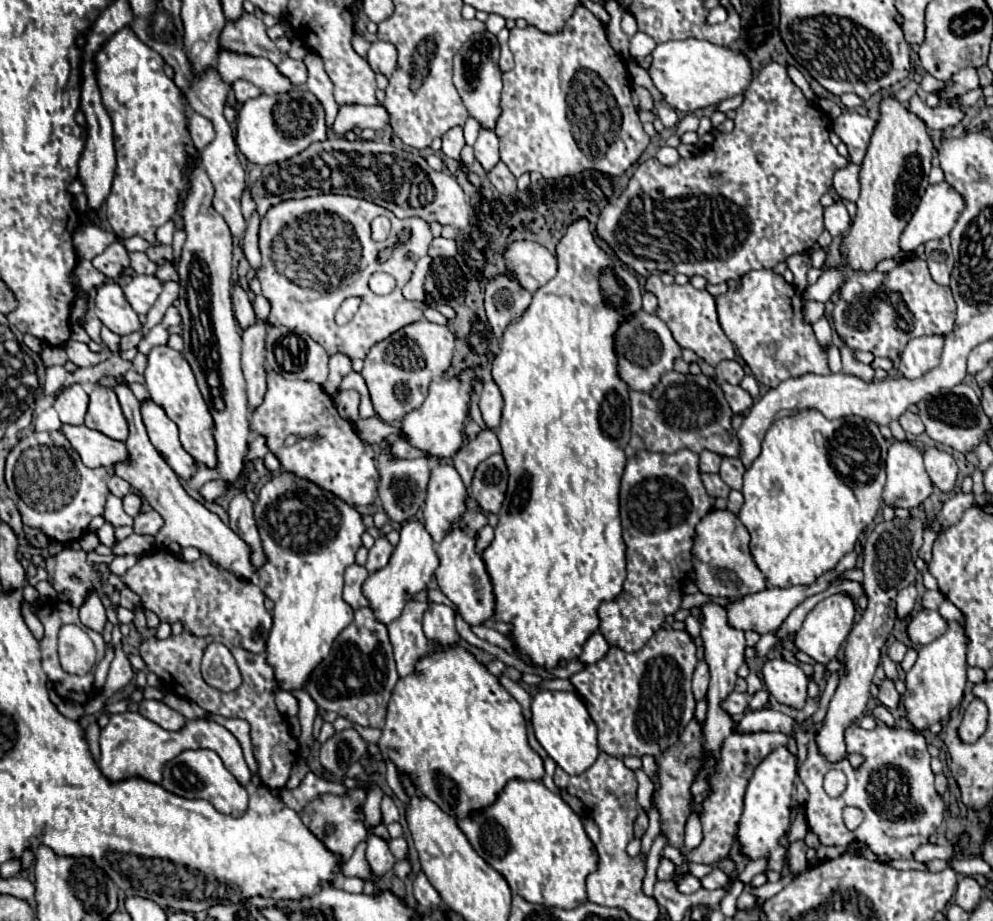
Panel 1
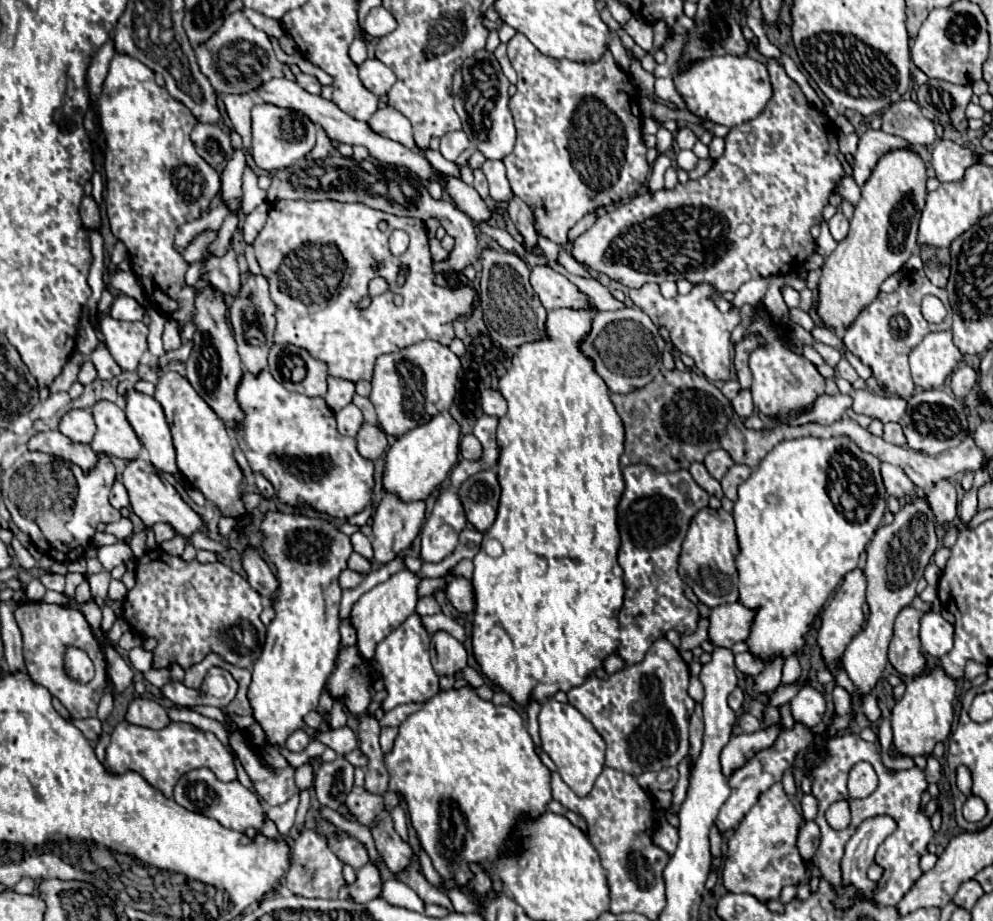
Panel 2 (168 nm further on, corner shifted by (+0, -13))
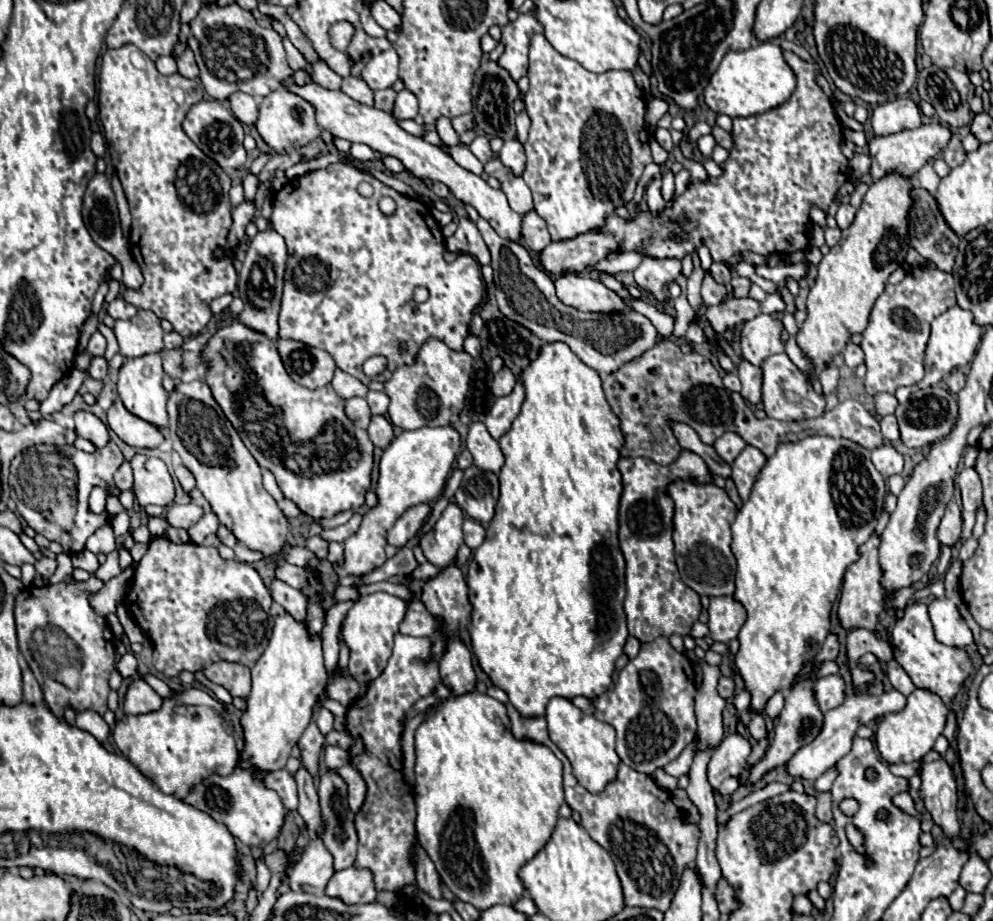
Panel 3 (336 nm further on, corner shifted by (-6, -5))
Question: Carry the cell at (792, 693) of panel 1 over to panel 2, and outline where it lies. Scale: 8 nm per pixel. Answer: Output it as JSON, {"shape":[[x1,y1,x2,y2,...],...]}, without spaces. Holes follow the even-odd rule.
{"shape":[[808,685,798,691,798,695,790,701,790,705,792,705,794,719,808,727,816,727,822,721,822,715,826,711,824,695,818,689]]}

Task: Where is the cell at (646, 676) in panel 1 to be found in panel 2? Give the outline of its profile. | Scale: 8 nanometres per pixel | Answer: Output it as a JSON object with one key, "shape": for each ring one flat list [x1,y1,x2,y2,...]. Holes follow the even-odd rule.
{"shape":[[662,637,652,643,650,651,646,651,646,657,640,663,610,675,606,681,590,677,584,685,568,691,568,701,594,725,594,729,606,741,606,765,636,777,646,771,676,767,688,755,688,721,696,705,688,695,688,679,688,665,682,661,678,649]]}

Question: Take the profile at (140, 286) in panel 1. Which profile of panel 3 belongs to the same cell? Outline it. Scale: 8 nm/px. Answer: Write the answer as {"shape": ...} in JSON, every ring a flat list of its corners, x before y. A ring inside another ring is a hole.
{"shape":[[116,297,116,299,108,305,108,315,110,315,112,319,130,319,130,317,136,315,136,311,138,311,138,307,126,303,122,297]]}

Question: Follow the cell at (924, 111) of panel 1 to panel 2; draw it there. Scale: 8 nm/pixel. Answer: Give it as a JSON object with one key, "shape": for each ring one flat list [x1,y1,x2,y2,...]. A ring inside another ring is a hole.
{"shape":[[902,99,882,113,882,131,898,135,912,145,932,145,936,141,934,123,922,117,920,107,910,99]]}

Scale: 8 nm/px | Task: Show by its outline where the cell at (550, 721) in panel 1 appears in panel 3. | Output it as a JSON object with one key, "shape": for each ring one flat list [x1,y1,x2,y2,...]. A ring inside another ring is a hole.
{"shape":[[564,697,550,699,550,703,546,705,546,721,550,739,572,763,572,773,576,775,578,783,590,793,600,793,606,783,616,777,616,767,620,763,620,757,614,751,614,727,598,721,594,715,580,711,576,705,572,705,572,701]]}

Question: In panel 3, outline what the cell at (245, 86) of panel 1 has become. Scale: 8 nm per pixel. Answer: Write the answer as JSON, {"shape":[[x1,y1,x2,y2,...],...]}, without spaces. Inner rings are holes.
{"shape":[[236,91,228,97,230,105,232,105,232,111,234,115,240,119,240,123,248,125,248,127,254,127,256,119,258,119,258,103,252,95,246,95,242,91]]}

